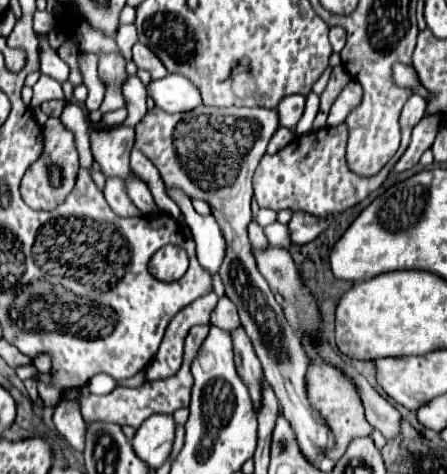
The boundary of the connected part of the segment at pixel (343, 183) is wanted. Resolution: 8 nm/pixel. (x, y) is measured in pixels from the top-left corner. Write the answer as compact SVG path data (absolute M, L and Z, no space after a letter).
M412 95L400 113L400 131L402 141L396 155L382 167L380 173L364 179L358 175L352 175L352 171L346 165L346 137L348 131L344 125L338 127L324 127L320 131L306 133L302 137L294 137L284 149L280 149L274 155L264 155L256 173L254 173L254 199L260 207L268 207L274 211L292 209L292 211L308 211L312 215L338 215L346 211L348 207L354 207L362 199L366 199L372 191L376 191L388 171L394 167L394 163L402 157L402 153L408 147L412 127L422 119L424 115L424 97Z

